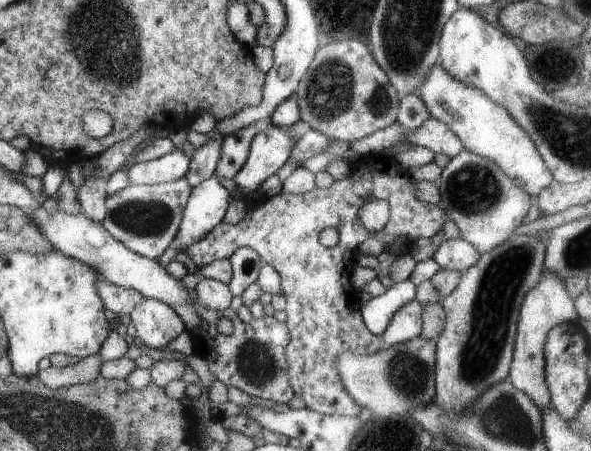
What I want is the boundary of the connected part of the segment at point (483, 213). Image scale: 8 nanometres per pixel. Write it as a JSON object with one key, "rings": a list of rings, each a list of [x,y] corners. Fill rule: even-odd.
{"rings":[[[465,149],[449,158],[438,175],[438,204],[459,229],[459,238],[473,245],[479,254],[503,243],[513,232],[534,199],[519,189],[491,159]]]}

